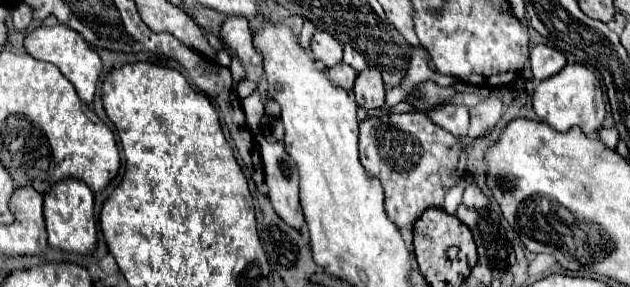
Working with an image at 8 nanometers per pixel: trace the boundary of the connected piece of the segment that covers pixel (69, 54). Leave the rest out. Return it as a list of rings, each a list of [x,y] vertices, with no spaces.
[[[57,24],[57,26],[51,26],[51,28],[41,26],[41,28],[35,28],[33,32],[29,32],[25,36],[25,50],[37,60],[55,64],[61,70],[61,74],[73,84],[73,88],[77,90],[79,98],[85,104],[93,102],[93,96],[95,96],[95,90],[97,90],[97,80],[101,76],[103,64],[101,64],[99,54],[89,48],[89,44],[81,38],[81,34],[73,32],[65,24]]]

